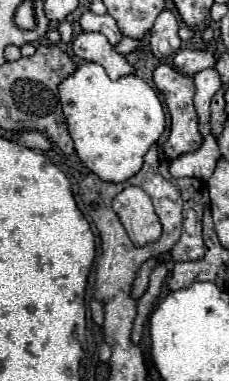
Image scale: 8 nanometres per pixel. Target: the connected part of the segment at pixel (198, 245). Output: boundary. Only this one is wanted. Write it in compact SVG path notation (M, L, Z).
M199 231L193 235L183 233L177 245L171 249L173 261L195 261L195 259L201 259L203 253L205 253L205 245Z

